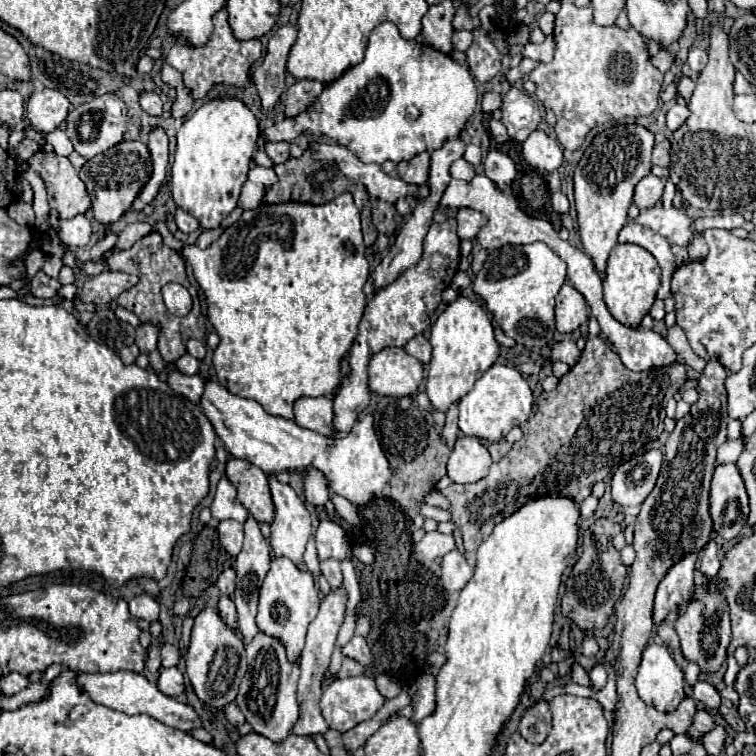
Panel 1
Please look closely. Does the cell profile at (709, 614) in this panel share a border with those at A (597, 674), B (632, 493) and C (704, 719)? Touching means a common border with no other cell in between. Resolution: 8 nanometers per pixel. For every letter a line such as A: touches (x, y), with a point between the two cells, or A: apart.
A: apart
B: apart
C: apart

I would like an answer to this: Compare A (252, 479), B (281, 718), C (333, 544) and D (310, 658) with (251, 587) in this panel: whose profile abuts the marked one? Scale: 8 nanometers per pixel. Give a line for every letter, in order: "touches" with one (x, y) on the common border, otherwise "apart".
A: touches (254, 518)
B: touches (251, 639)
C: apart
D: apart

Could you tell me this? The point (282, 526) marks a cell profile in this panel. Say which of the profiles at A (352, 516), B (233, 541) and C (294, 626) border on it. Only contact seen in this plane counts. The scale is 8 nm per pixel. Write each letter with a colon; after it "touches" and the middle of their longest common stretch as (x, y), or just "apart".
A: apart
B: apart
C: touches (290, 561)

